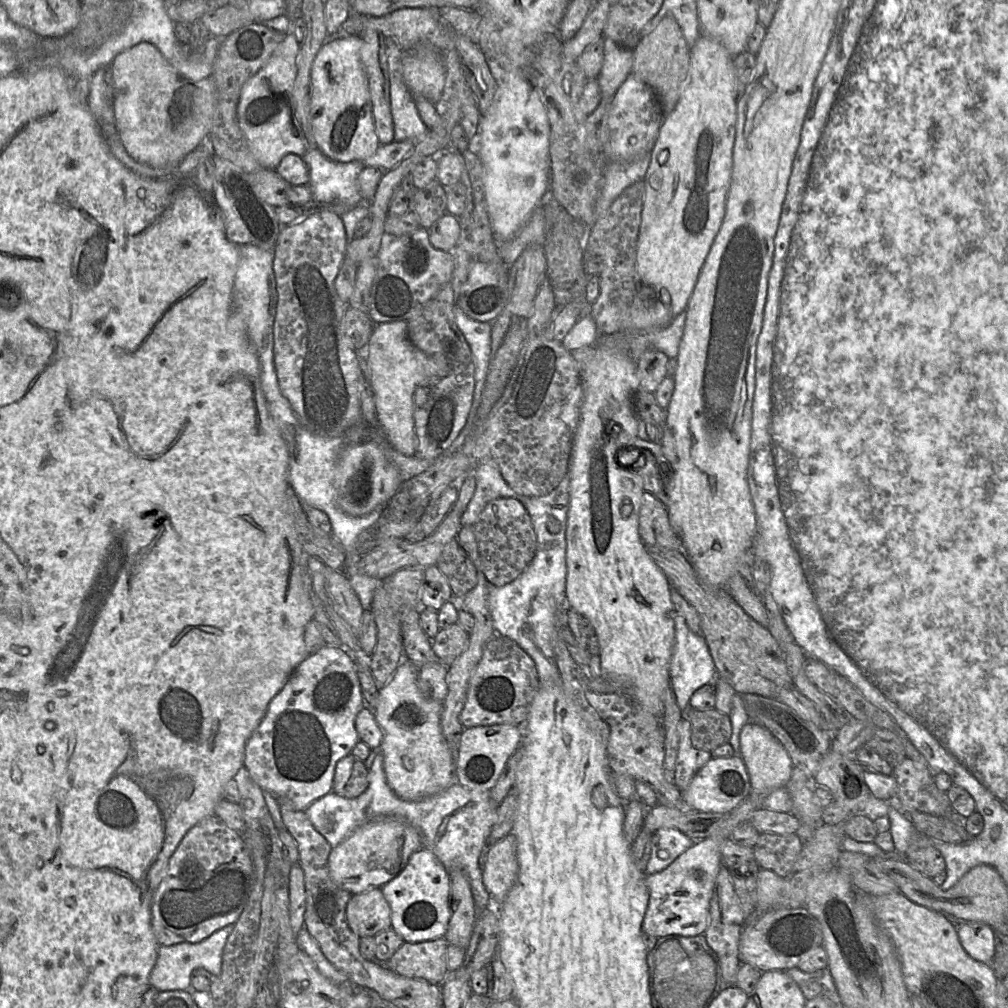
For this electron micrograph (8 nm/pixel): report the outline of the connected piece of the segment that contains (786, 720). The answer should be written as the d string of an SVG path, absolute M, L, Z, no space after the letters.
M738 693L741 697L746 714L751 721L761 725L782 744L792 761L792 774L789 782L807 782L815 780L824 756L832 743L832 734L813 723L804 720L791 707L775 698L754 693Z

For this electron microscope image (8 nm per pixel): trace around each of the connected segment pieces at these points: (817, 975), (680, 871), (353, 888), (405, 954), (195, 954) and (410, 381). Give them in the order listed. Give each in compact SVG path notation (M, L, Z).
M796 966L787 970L786 973L801 989L807 1001L822 996L834 1004L841 1003L833 977L828 968L804 972Z
M703 839L694 844L660 872L646 875L648 906L642 922L645 938L669 935L704 935L710 920L710 901L716 877L723 866L719 840Z
M380 818L359 826L345 840L332 848L328 858L331 879L351 895L381 888L395 878L408 863L410 856L423 848L419 831L395 819Z
M445 938L418 943L404 942L384 964L401 976L440 985L448 972L447 944Z
M232 926L217 930L199 943L179 943L173 946L160 945L156 964L150 974L150 988L159 991L187 991L191 987L191 974L197 968L205 969L211 974L211 981L219 978L222 972L222 956Z
M400 320L377 324L370 337L367 350L367 364L370 370L375 396L379 426L391 446L405 456L415 456L418 439L414 422L414 392L428 377L442 373L445 360L434 360L430 355L414 346L408 335L408 322Z

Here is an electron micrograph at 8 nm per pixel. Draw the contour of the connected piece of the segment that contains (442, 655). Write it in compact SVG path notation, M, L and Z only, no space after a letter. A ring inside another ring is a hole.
M458 624L440 630L431 640L431 645L439 662L447 668L458 659L468 645L469 635Z

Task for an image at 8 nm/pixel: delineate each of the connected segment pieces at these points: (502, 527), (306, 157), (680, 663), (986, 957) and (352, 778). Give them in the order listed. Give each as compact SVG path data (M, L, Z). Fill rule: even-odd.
M515 498L490 501L473 525L483 574L488 584L502 587L515 580L531 563L536 535L529 513Z
M318 148L308 149L301 158L308 167L308 186L313 201L350 206L363 201L358 188L358 176L365 167L363 161L335 162L324 156Z
M676 615L675 639L670 662L670 685L681 710L690 706L690 698L700 687L715 683L718 676L713 658L702 634L692 632L682 616Z
M965 922L957 934L968 955L976 961L990 963L995 953L996 936L991 926L980 922Z
M350 754L336 764L332 791L344 798L356 798L369 785L368 773L365 763Z

